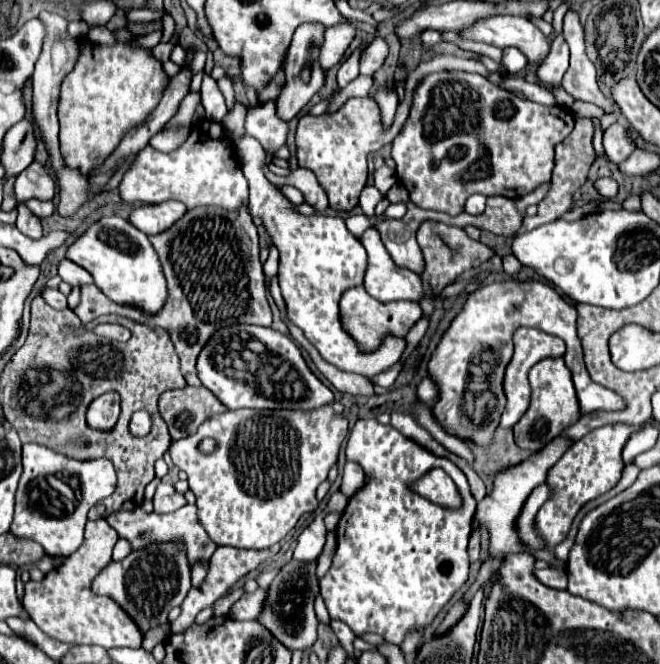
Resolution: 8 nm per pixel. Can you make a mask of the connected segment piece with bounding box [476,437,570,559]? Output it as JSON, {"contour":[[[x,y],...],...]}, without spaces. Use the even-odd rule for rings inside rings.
{"contour":[[[556,437],[546,449],[538,451],[534,457],[526,459],[522,465],[516,465],[514,469],[504,469],[502,473],[496,475],[494,479],[494,491],[490,497],[482,499],[476,505],[476,515],[480,523],[486,523],[490,529],[490,555],[488,559],[498,559],[502,553],[518,553],[522,551],[522,541],[518,539],[518,533],[514,529],[514,521],[518,519],[518,513],[526,501],[526,497],[530,495],[530,491],[546,481],[546,473],[550,469],[550,465],[554,465],[554,461],[558,461],[558,457],[562,457],[562,453],[570,447],[570,441],[566,437]]]}

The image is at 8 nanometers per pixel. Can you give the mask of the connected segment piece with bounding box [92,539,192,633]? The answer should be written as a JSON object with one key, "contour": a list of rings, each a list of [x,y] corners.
{"contour":[[[180,539],[148,545],[132,551],[122,561],[110,561],[92,583],[94,593],[108,595],[118,601],[122,609],[126,609],[126,613],[134,617],[142,633],[160,623],[166,623],[170,609],[184,601],[190,587],[190,561]]]}

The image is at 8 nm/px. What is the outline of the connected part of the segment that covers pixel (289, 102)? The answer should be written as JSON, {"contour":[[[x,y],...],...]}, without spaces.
{"contour":[[[304,23],[296,29],[292,45],[288,49],[288,63],[286,63],[286,85],[282,87],[282,93],[278,97],[276,103],[276,115],[282,121],[290,121],[292,117],[296,117],[304,105],[320,91],[320,87],[324,85],[324,73],[322,69],[318,69],[318,61],[314,61],[314,53],[318,53],[318,41],[322,41],[322,33],[326,31],[324,25],[320,23]]]}

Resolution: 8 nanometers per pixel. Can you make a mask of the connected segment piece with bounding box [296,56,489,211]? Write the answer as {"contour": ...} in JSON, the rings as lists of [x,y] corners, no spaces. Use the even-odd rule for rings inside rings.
{"contour":[[[438,56],[429,61],[421,62],[412,71],[406,80],[406,96],[398,103],[394,123],[384,129],[382,125],[382,115],[380,107],[374,99],[348,99],[342,109],[334,115],[304,115],[300,117],[298,129],[296,129],[296,159],[298,167],[310,169],[320,187],[326,191],[330,207],[336,211],[352,211],[358,205],[360,191],[366,185],[368,177],[368,167],[366,167],[366,157],[372,151],[382,149],[384,145],[392,143],[394,137],[400,133],[406,117],[408,117],[408,107],[412,101],[412,91],[416,89],[418,83],[428,74],[433,72],[450,71],[450,73],[467,71],[479,73],[485,78],[489,77],[489,71],[485,66],[477,61],[457,58],[454,56]]]}

